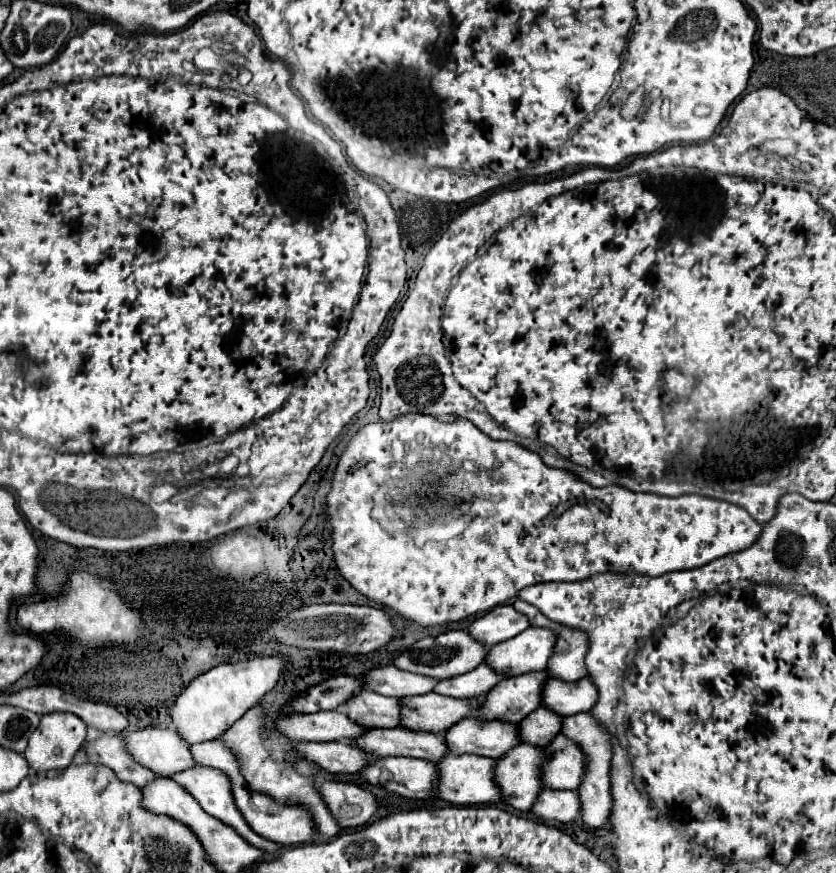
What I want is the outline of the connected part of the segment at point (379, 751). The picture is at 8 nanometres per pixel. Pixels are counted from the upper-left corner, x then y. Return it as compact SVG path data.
M373 728L369 734L363 734L355 740L363 750L373 756L387 758L387 756L411 756L441 762L449 754L449 746L445 736L411 730L411 728Z

